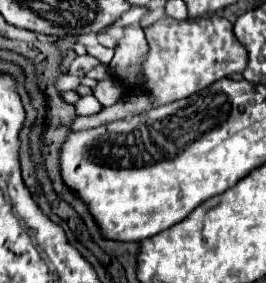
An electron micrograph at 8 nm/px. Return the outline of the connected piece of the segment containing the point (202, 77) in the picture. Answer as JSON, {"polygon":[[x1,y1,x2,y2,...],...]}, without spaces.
{"polygon":[[221,16,181,22,161,18,157,24,145,28,145,38,151,52,145,60,145,80,141,90,151,92,157,106,187,98,221,78,243,72,247,64,247,48,235,38,231,22]]}

